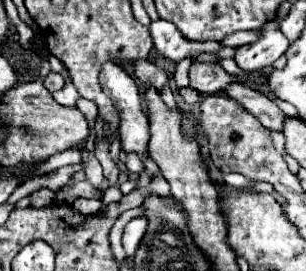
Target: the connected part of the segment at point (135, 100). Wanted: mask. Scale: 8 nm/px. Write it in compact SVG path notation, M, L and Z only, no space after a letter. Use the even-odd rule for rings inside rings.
M107 61L101 67L101 73L99 73L99 85L119 109L119 115L121 115L121 145L123 145L125 153L137 153L145 161L145 169L151 171L151 175L155 177L159 173L159 167L155 165L155 161L151 159L149 149L147 149L147 143L149 143L149 121L147 121L147 117L143 115L143 109L141 109L141 95L139 95L137 83L119 65L115 65L113 61Z

